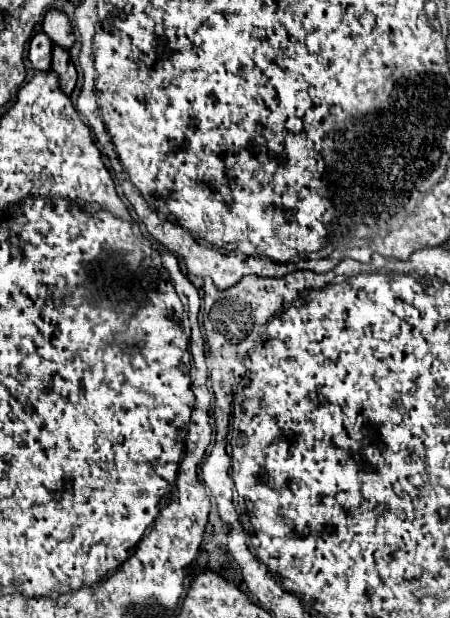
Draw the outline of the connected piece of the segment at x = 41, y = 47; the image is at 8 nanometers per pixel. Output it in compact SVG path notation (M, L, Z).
M37 33L31 39L31 49L29 49L29 61L35 71L49 71L51 69L51 41L45 33Z

